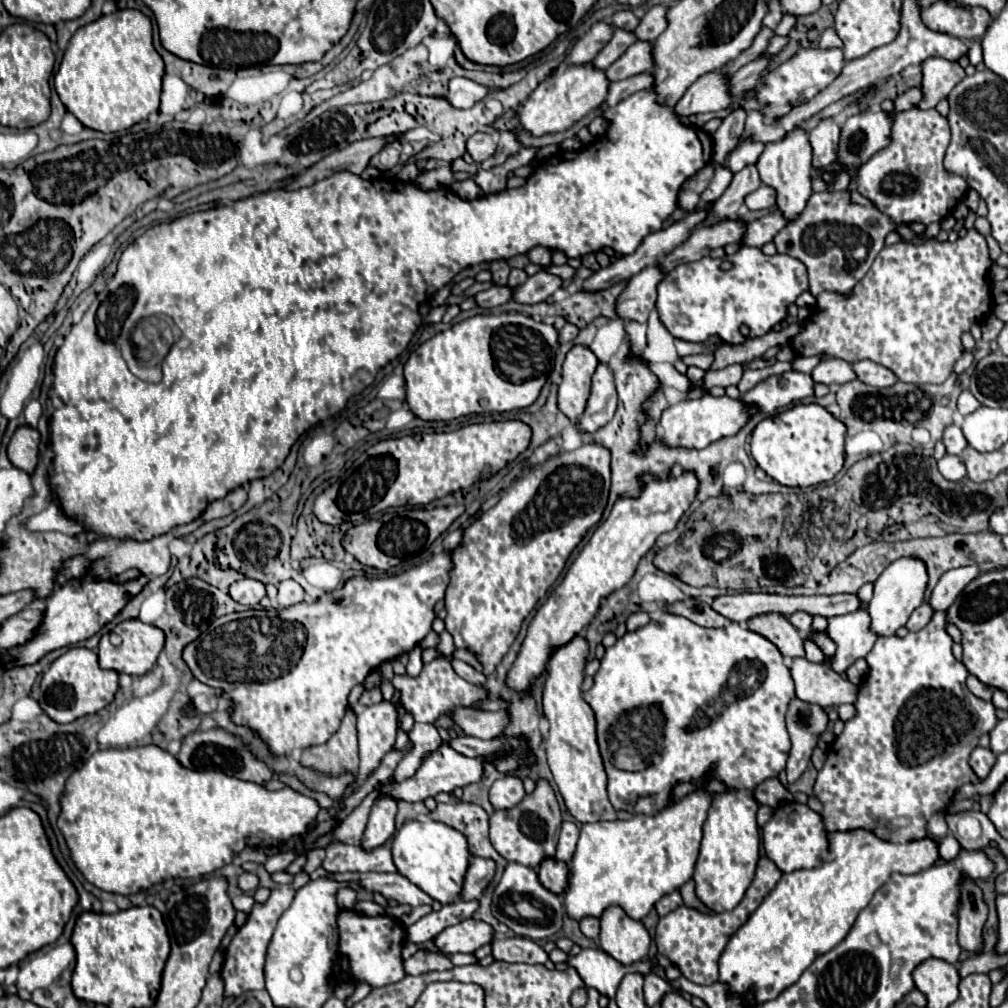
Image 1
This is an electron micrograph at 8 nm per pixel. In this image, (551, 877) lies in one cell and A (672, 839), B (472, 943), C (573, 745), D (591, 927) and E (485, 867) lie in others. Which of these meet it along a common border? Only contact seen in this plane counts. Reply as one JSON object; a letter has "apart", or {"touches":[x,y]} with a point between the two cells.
{"A":{"touches":[567,879]},"B":"apart","C":"apart","D":"apart","E":"apart"}

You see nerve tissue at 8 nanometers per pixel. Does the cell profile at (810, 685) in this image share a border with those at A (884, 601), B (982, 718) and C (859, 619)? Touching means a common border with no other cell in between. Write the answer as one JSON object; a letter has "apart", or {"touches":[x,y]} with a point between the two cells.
{"A":"apart","B":{"touches":[857,695]},"C":{"touches":[835,671]}}

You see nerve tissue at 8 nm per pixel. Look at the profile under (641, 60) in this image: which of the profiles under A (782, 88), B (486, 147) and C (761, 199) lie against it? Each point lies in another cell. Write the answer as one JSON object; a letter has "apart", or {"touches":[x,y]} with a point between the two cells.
{"A":"apart","B":"apart","C":"apart"}

